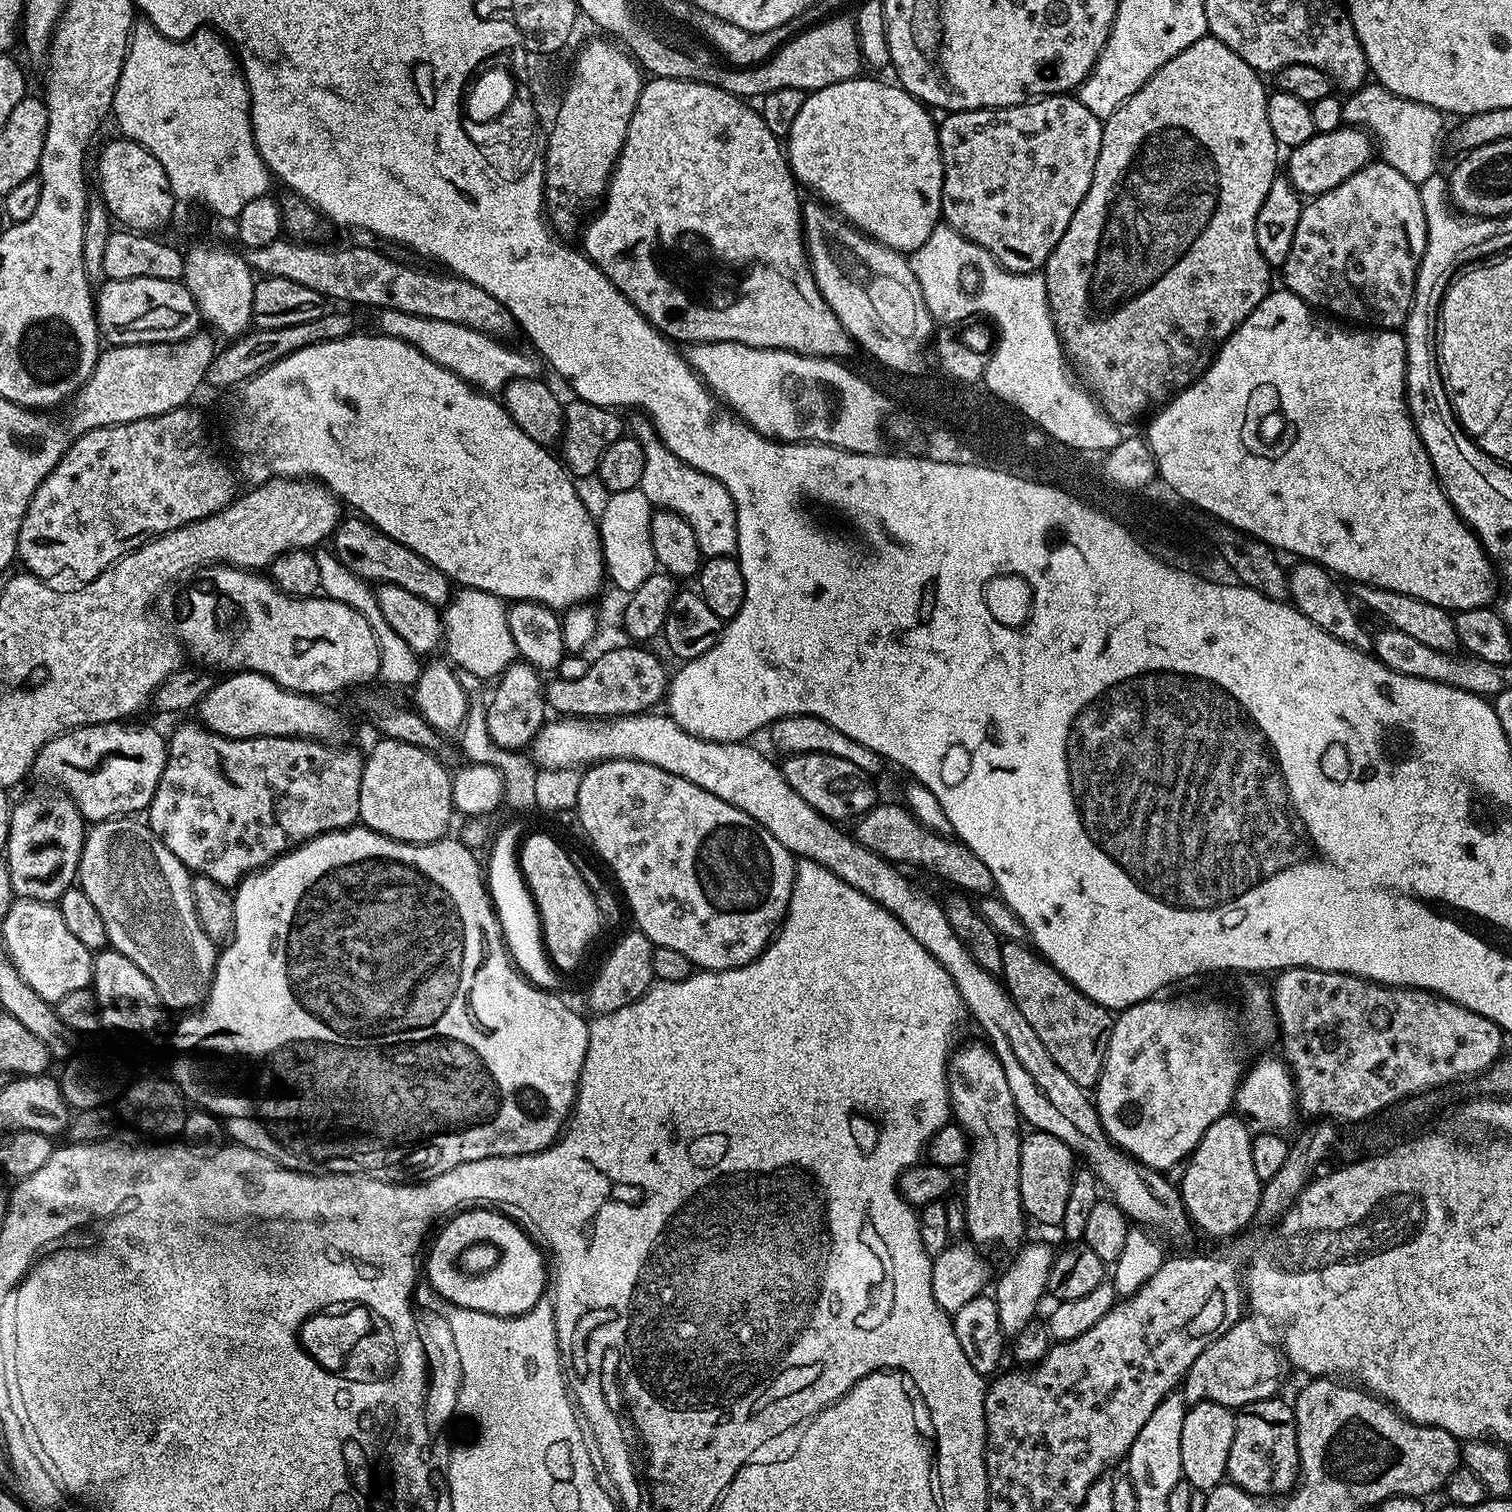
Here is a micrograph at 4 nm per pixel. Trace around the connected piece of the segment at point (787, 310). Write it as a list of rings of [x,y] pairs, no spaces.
[[[658,77],[649,79],[645,83],[644,89],[640,91],[638,98],[638,106],[634,110],[634,118],[630,118],[630,126],[628,127],[628,137],[624,143],[624,149],[620,151],[620,161],[616,163],[616,171],[612,174],[612,179],[608,182],[608,191],[603,197],[604,209],[597,214],[596,220],[592,220],[588,224],[588,229],[584,232],[584,244],[582,243],[582,251],[597,268],[601,268],[606,274],[606,278],[610,278],[614,282],[614,286],[622,294],[626,294],[626,298],[635,306],[638,311],[649,320],[659,332],[664,333],[669,340],[673,342],[681,342],[680,340],[688,340],[692,344],[714,343],[714,342],[734,342],[742,343],[745,346],[756,348],[784,348],[786,351],[801,352],[802,355],[825,356],[833,358],[846,358],[854,349],[854,341],[848,332],[842,326],[842,322],[838,320],[834,314],[834,310],[830,310],[830,306],[826,302],[826,298],[822,298],[822,294],[818,290],[818,282],[814,282],[814,274],[808,262],[808,250],[804,246],[804,221],[802,219],[802,199],[796,193],[798,189],[798,181],[792,174],[792,169],[788,166],[785,149],[782,147],[781,141],[766,126],[763,115],[759,111],[756,112],[751,108],[751,103],[745,102],[739,96],[727,93],[724,89],[715,88],[714,85],[700,84],[698,81],[692,80],[671,80],[670,78]]]

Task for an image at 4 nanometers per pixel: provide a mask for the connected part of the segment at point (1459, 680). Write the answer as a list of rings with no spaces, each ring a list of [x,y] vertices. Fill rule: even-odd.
[[[1382,628],[1382,631],[1373,635],[1373,653],[1383,662],[1385,668],[1391,669],[1395,675],[1402,673],[1410,677],[1454,685],[1485,698],[1495,697],[1503,691],[1499,665],[1482,662],[1481,659],[1464,654],[1459,655],[1461,657],[1458,659],[1457,655],[1433,650],[1397,628]]]

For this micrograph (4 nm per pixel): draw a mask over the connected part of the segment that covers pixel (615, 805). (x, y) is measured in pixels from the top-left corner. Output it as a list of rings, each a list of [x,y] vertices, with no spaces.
[[[602,760],[598,764],[591,765],[581,775],[574,812],[575,815],[580,815],[580,824],[584,827],[589,842],[596,847],[597,854],[612,867],[612,872],[620,883],[618,888],[626,901],[627,911],[629,913],[632,911],[632,916],[636,919],[635,927],[643,932],[645,938],[652,941],[655,947],[678,950],[678,954],[686,954],[688,961],[700,970],[731,972],[747,964],[753,964],[772,943],[772,937],[776,935],[784,922],[784,915],[790,910],[798,860],[786,850],[786,846],[782,846],[782,842],[778,842],[778,838],[774,838],[774,834],[770,834],[770,830],[754,822],[750,814],[742,814],[742,810],[730,806],[730,802],[714,798],[710,790],[702,790],[702,786],[686,782],[686,778],[678,778],[658,766],[650,766],[641,760]]]

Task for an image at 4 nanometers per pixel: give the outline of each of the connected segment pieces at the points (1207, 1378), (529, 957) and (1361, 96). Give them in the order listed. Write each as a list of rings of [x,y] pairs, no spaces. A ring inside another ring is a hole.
[[[1247,1322],[1236,1324],[1194,1358],[1194,1366],[1190,1366],[1182,1381],[1185,1405],[1218,1402],[1239,1410],[1259,1400],[1273,1399],[1279,1393],[1276,1391],[1286,1369],[1281,1353],[1277,1349],[1276,1352]]]
[[[520,822],[506,825],[491,841],[488,864],[486,860],[486,887],[492,899],[493,908],[499,918],[504,942],[516,969],[525,979],[544,991],[559,989],[561,975],[548,957],[544,947],[543,931],[536,901],[521,874],[519,866],[519,847],[523,843],[526,829]]]
[[[1375,82],[1365,83],[1363,88],[1357,88],[1344,100],[1344,124],[1359,128],[1375,137],[1374,144],[1378,149],[1379,159],[1394,166],[1394,170],[1398,170],[1402,178],[1417,182],[1424,181],[1438,172],[1436,159],[1440,156],[1440,135],[1444,132],[1444,120],[1445,113],[1439,112],[1434,106],[1424,104],[1421,100],[1402,98]]]

